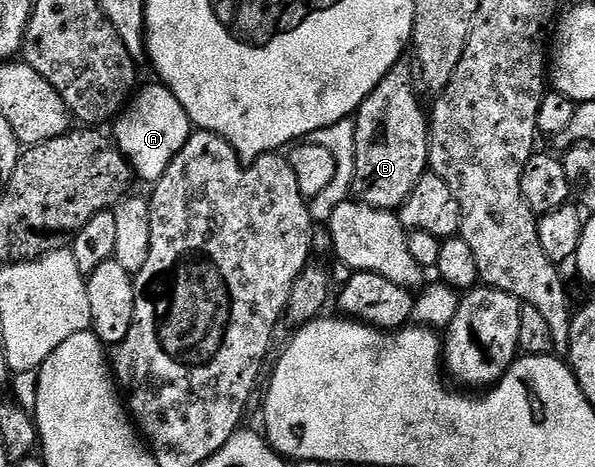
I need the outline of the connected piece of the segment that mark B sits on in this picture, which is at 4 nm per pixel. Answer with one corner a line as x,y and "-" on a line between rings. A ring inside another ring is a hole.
406,63
393,65
364,99
353,118
356,167
350,188
353,200
373,209
401,209
418,180
428,172
430,122
418,102
416,73

